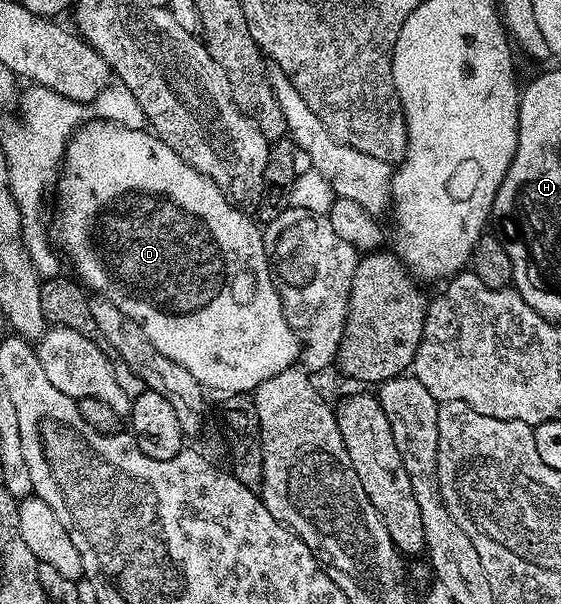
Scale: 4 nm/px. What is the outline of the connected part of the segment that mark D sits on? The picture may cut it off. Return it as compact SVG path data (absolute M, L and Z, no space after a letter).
M110 119L110 121L89 121L82 129L77 129L73 133L73 138L68 138L65 145L65 160L59 169L59 176L55 181L55 193L57 189L57 210L53 213L53 221L51 220L51 236L53 244L58 250L73 264L73 269L76 280L80 282L86 290L92 291L94 294L100 295L108 299L115 307L119 307L119 311L123 311L123 315L127 315L127 319L131 319L137 326L140 327L141 333L147 335L147 339L155 347L155 351L159 351L163 355L167 355L167 359L171 359L175 363L179 363L183 367L187 367L187 371L191 371L191 375L195 375L195 379L206 390L212 391L212 389L218 389L221 393L241 393L237 395L249 395L252 394L259 386L267 379L271 379L275 375L282 373L284 369L290 368L301 356L301 346L303 344L302 338L296 333L291 326L287 323L285 318L285 312L281 306L281 300L277 294L277 288L273 282L273 277L269 273L269 260L265 254L265 239L260 228L256 229L253 226L254 218L248 217L248 212L242 211L240 208L235 207L234 202L230 201L225 196L224 191L220 189L216 183L211 180L210 177L205 177L197 170L194 165L190 165L189 162L184 161L176 151L167 144L166 141L162 141L156 133L152 131L146 131L144 133L141 127L130 127L118 123L116 120Z

